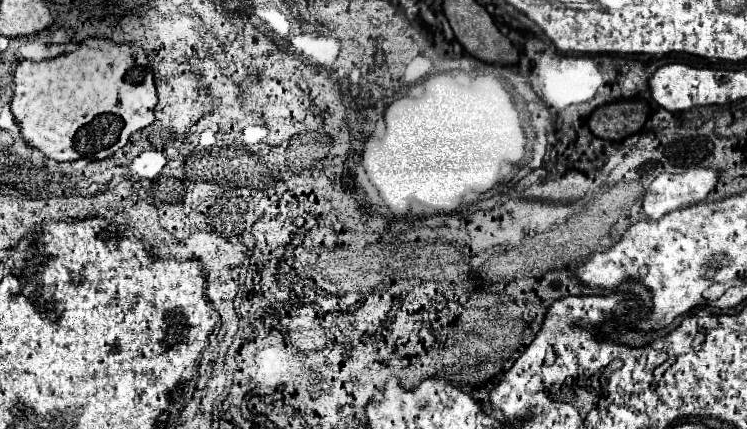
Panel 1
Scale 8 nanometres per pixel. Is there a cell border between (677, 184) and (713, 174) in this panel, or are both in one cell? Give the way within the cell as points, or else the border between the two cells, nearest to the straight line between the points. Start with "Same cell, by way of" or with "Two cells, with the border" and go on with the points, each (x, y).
Same cell, by way of (693, 180)

